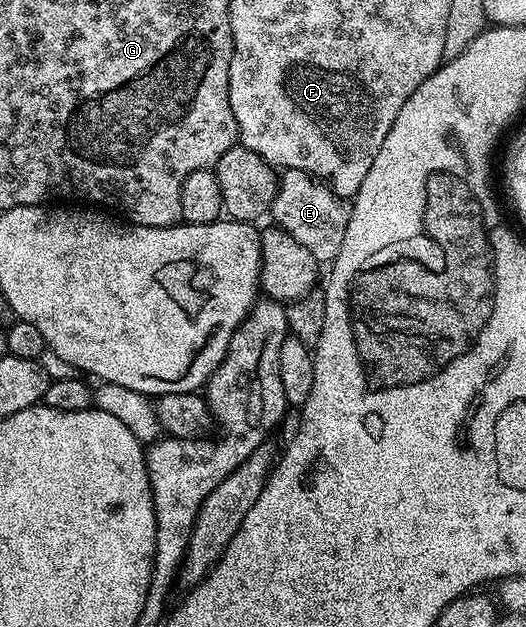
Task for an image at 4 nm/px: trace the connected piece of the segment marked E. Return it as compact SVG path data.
M288 169L281 174L269 216L274 217L273 224L277 228L285 229L298 243L304 243L319 263L333 263L340 243L344 243L344 231L348 231L350 207L351 202L335 195L326 182L299 169Z

